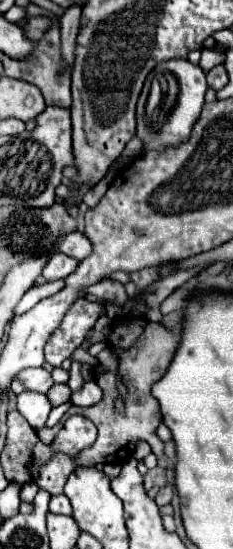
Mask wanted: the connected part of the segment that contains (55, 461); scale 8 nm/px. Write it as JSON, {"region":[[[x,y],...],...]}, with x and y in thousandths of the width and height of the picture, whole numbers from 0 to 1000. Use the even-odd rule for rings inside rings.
{"region":[[[639,585],[639,588],[622,592],[622,603],[614,603],[614,610],[597,614],[588,628],[571,628],[545,643],[511,643],[511,679],[519,679],[519,687],[528,687],[528,698],[536,698],[545,712],[554,712],[554,719],[536,723],[536,749],[528,749],[528,752],[502,752],[494,741],[485,741],[485,730],[494,730],[494,723],[511,719],[511,716],[502,716],[502,705],[494,705],[494,687],[485,687],[468,676],[425,676],[425,679],[408,683],[408,694],[416,694],[425,705],[451,712],[433,734],[369,743],[309,738],[305,745],[262,760],[262,767],[253,767],[236,778],[185,778],[185,781],[167,781],[167,796],[176,796],[185,807],[219,807],[227,796],[245,792],[245,785],[262,781],[262,774],[270,774],[305,756],[365,756],[365,760],[391,763],[391,767],[408,770],[408,778],[425,781],[416,803],[408,803],[391,814],[356,818],[322,836],[270,829],[270,825],[227,829],[227,836],[202,843],[202,851],[185,851],[176,869],[159,872],[159,883],[167,883],[176,891],[210,894],[219,902],[270,898],[279,876],[288,876],[288,869],[313,862],[322,847],[365,847],[365,851],[382,851],[382,847],[451,843],[459,836],[468,836],[468,843],[545,840],[545,836],[571,829],[579,811],[588,811],[597,800],[622,800],[622,803],[648,811],[657,825],[674,829],[682,851],[700,851],[700,854],[717,854],[725,847],[742,851],[742,840],[734,840],[734,836],[708,829],[708,821],[700,821],[708,807],[674,796],[674,778],[682,778],[682,770],[700,767],[700,756],[691,756],[691,741],[682,741],[674,727],[648,719],[648,705],[657,705],[657,698],[674,698],[674,694],[708,683],[717,668],[725,668],[734,658],[742,658],[742,647],[751,647],[768,625],[777,625],[777,610],[768,610],[768,607],[717,599],[717,596],[691,592],[691,588]]]}

